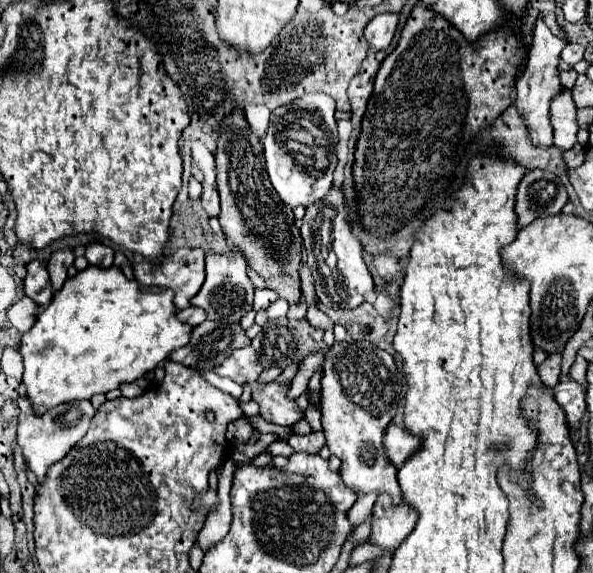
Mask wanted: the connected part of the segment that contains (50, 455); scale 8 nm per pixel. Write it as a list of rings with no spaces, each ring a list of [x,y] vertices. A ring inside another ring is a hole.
[[[26,396],[18,398],[18,406],[20,406],[18,444],[22,448],[26,466],[42,482],[44,476],[46,476],[46,470],[50,468],[50,464],[64,458],[68,454],[68,450],[86,434],[86,430],[90,426],[90,420],[92,420],[96,410],[92,408],[90,400],[82,400],[82,402],[74,402],[74,404],[60,404],[58,408],[52,408],[50,412],[42,414],[42,416],[36,416],[34,410],[30,408],[30,400],[26,400]]]

